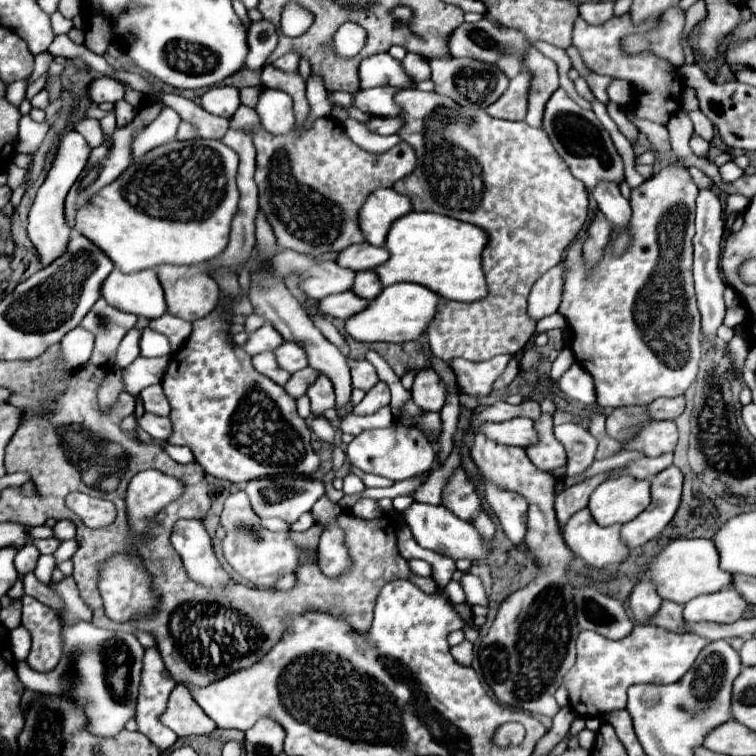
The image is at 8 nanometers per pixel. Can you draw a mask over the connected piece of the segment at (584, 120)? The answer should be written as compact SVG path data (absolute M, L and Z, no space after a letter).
M558 88L546 102L542 130L548 134L556 152L564 158L570 172L582 180L588 190L592 190L600 180L612 180L618 184L624 180L624 162L616 152L608 130L600 124L592 110L580 108L562 88Z

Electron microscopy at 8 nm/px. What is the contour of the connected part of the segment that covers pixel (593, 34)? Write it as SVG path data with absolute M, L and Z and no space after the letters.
M628 14L614 16L600 26L590 26L582 18L578 18L574 24L572 46L578 48L584 64L590 70L594 70L598 74L612 76L612 78L624 78L632 84L632 88L636 92L636 98L634 98L636 114L640 118L648 118L652 122L666 126L668 118L680 108L682 80L678 78L676 66L672 66L664 60L656 60L656 56L652 56L652 54L648 54L648 56L624 56L624 52L620 52L620 36L626 36L630 32L646 32L646 30L652 30L652 26L656 26L656 22L644 24L644 28L632 28L632 20L628 20Z

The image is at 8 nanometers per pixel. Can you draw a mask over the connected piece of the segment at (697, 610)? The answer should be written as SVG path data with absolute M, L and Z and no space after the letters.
M734 588L720 590L716 594L704 594L688 604L684 604L684 620L692 622L718 622L718 624L732 624L742 618L750 604L734 592Z

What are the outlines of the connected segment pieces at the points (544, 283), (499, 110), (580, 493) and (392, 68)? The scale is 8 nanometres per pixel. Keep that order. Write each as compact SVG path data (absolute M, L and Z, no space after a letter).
M562 264L548 270L532 286L532 292L528 298L528 316L538 322L554 314L560 304L560 288L562 288Z
M520 72L516 78L510 80L508 90L486 108L486 112L494 118L524 120L528 104L526 96L528 96L528 72Z
M598 474L598 476L592 476L568 490L564 490L558 498L556 498L556 518L558 518L558 524L560 524L560 530L564 530L568 518L572 518L572 514L576 514L578 510L586 508L588 506L588 500L590 500L590 494L596 490L598 484L602 484L604 480L608 478L608 474Z
M374 54L360 62L358 68L360 76L360 90L368 90L374 86L398 86L410 88L412 78L404 76L400 62L394 60L390 54Z

